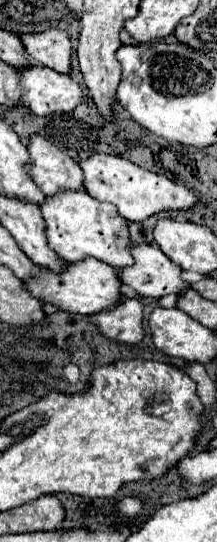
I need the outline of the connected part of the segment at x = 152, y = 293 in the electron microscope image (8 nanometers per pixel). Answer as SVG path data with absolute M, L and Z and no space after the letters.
M131 244L129 252L135 262L119 270L121 284L149 298L181 294L185 290L185 282L179 276L181 268L173 264L157 244Z

